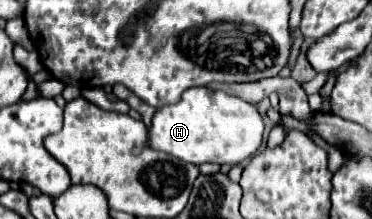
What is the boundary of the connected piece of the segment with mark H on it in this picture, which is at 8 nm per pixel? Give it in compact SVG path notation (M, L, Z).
M190 88L176 104L156 110L148 130L148 146L168 152L190 164L240 164L250 158L262 144L262 114L246 100L214 92L208 88Z

